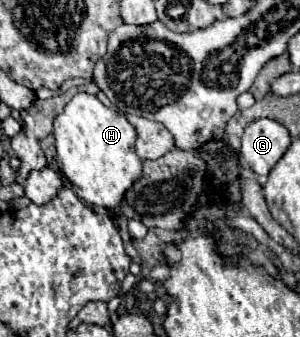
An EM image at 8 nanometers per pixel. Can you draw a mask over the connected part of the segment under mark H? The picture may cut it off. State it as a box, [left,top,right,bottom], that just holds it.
[54,94,142,210]

